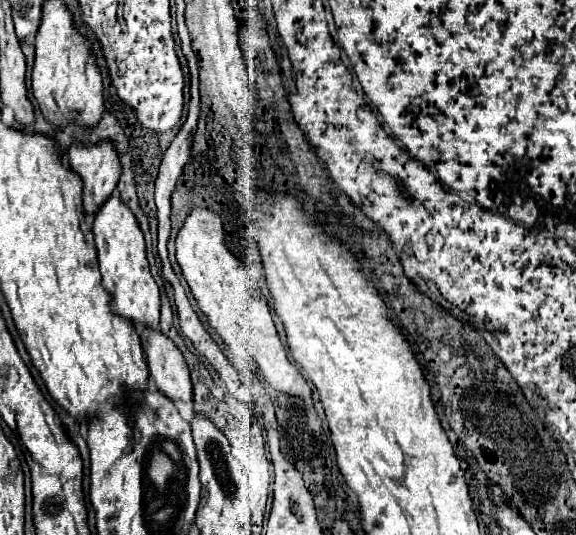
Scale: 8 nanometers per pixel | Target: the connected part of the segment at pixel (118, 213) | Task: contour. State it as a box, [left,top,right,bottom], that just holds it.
[93,195,159,329]

